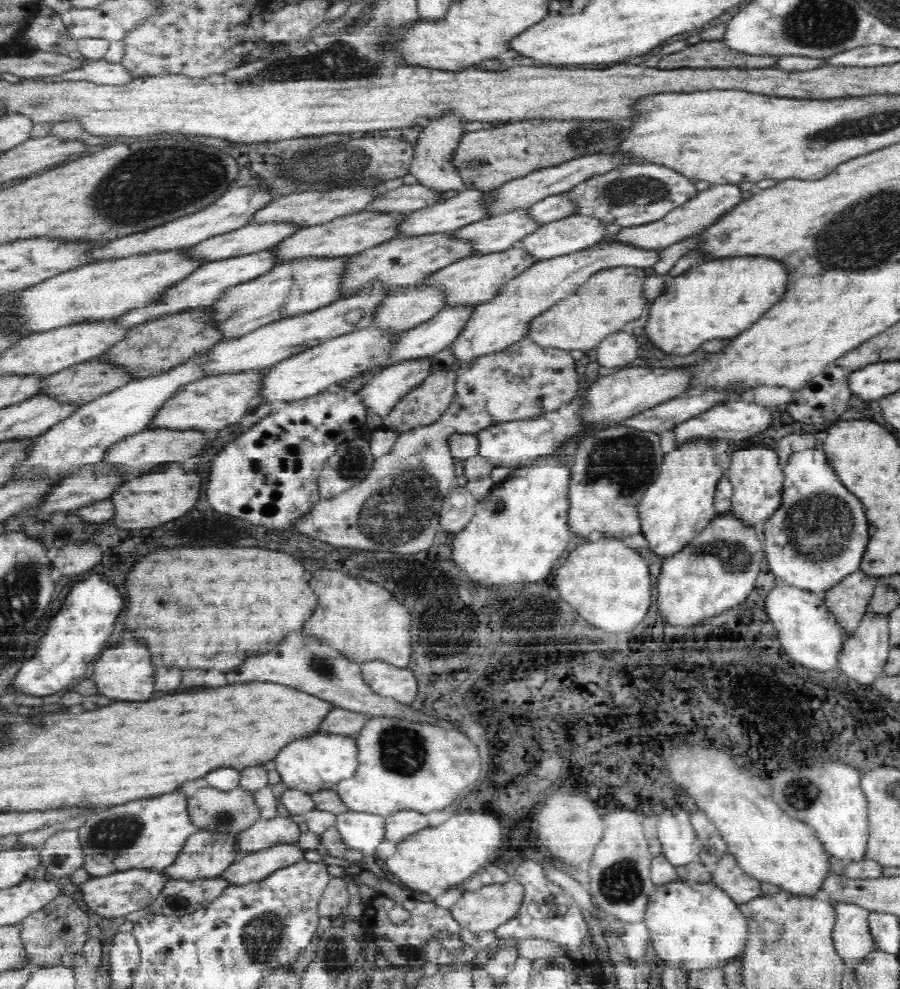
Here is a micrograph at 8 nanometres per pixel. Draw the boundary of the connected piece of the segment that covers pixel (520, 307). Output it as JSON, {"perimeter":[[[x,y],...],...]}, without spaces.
{"perimeter":[[[598,241],[595,245],[574,253],[536,262],[520,276],[511,278],[501,288],[496,298],[478,304],[468,324],[460,332],[460,336],[448,347],[453,351],[455,360],[458,359],[461,363],[472,361],[472,358],[478,358],[480,355],[501,351],[526,337],[528,330],[532,328],[532,322],[539,318],[540,314],[576,292],[594,274],[622,266],[640,266],[641,268],[644,266],[651,269],[658,260],[660,260],[658,250],[626,245],[622,241]]]}

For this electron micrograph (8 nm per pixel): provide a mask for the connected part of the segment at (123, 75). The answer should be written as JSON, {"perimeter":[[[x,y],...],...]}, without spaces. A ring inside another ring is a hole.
{"perimeter":[[[105,59],[91,60],[76,70],[62,73],[60,76],[56,77],[56,79],[60,79],[60,81],[84,79],[90,82],[111,85],[127,83],[131,81],[132,78],[136,78],[136,76],[131,76],[124,68],[124,65],[120,63],[110,63]]]}

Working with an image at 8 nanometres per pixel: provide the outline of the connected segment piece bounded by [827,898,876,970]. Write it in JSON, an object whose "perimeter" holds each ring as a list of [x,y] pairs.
{"perimeter":[[[828,898],[827,901],[836,909],[836,924],[832,932],[836,954],[844,960],[846,970],[855,970],[865,956],[876,950],[868,924],[871,911]]]}

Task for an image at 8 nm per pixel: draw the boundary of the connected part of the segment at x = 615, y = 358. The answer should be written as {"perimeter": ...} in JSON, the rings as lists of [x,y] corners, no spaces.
{"perimeter":[[[626,329],[609,334],[597,346],[597,362],[606,367],[624,367],[638,357],[638,341],[635,333],[627,333]]]}

